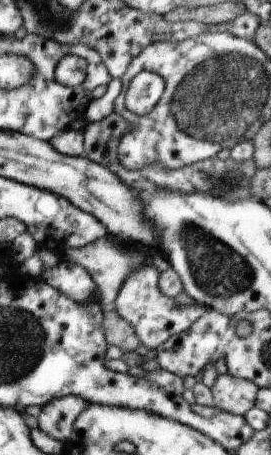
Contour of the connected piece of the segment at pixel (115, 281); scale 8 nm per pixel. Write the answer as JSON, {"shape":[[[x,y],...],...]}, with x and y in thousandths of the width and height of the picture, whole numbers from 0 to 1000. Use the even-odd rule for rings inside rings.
{"shape":[[[402,519],[365,523],[347,532],[295,541],[295,545],[258,545],[258,549],[244,549],[232,556],[232,565],[218,569],[244,578],[299,585],[317,598],[328,598],[339,620],[354,624],[362,655],[376,677],[413,675],[435,637],[446,637],[450,620],[465,618],[480,598],[509,593],[517,585],[561,585],[561,589],[576,589],[590,602],[601,593],[627,587],[624,574],[605,569],[594,560],[561,560],[557,556],[531,556],[528,552],[480,552],[439,538],[424,525]]]}

